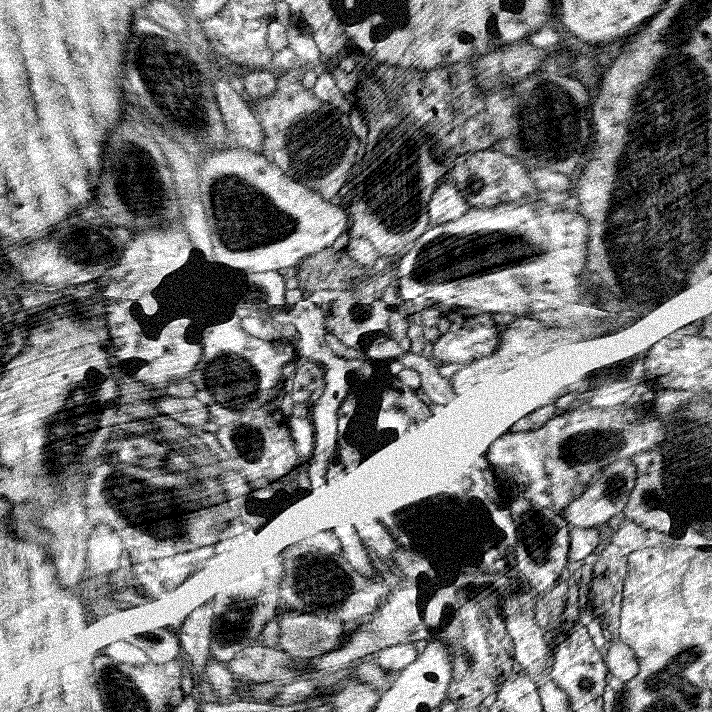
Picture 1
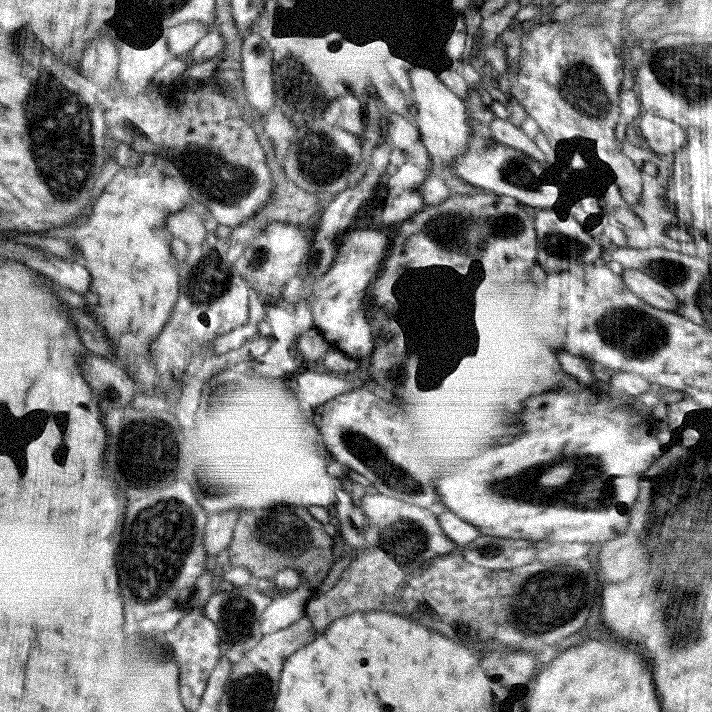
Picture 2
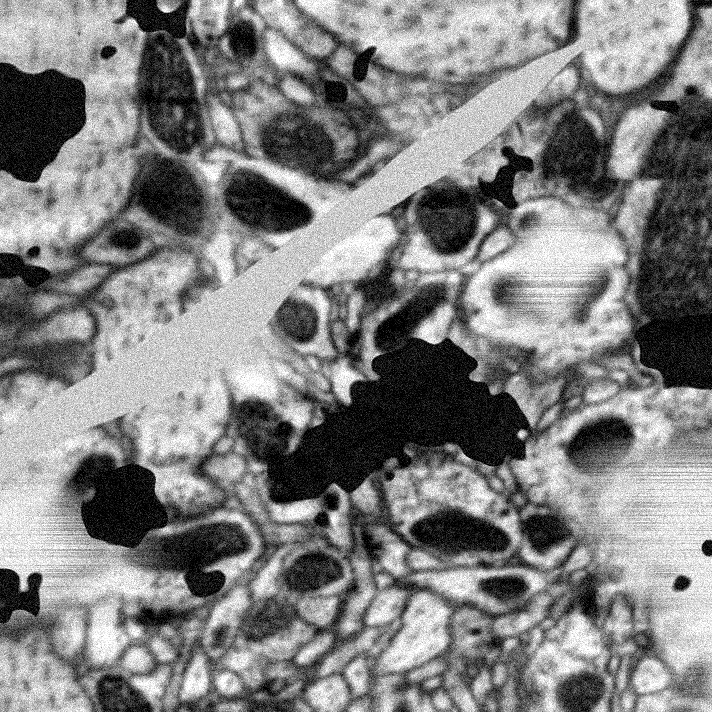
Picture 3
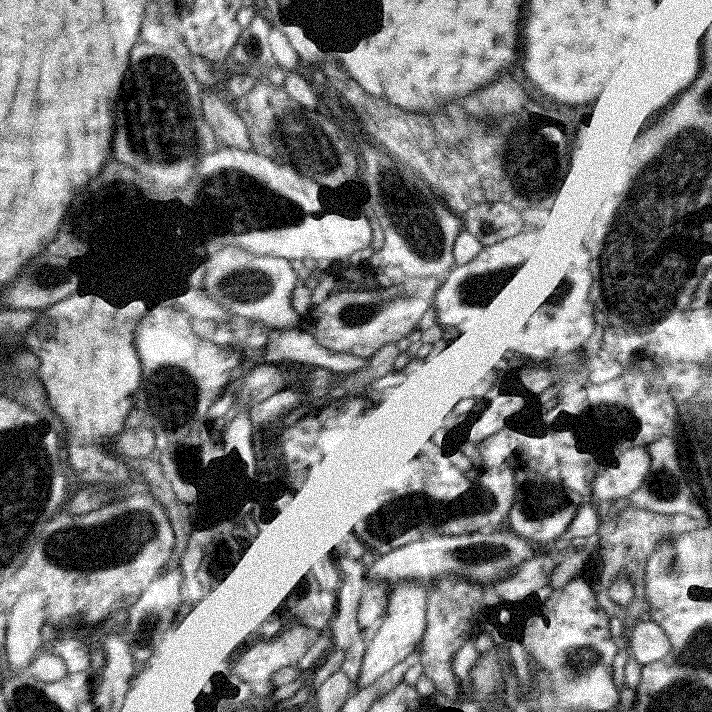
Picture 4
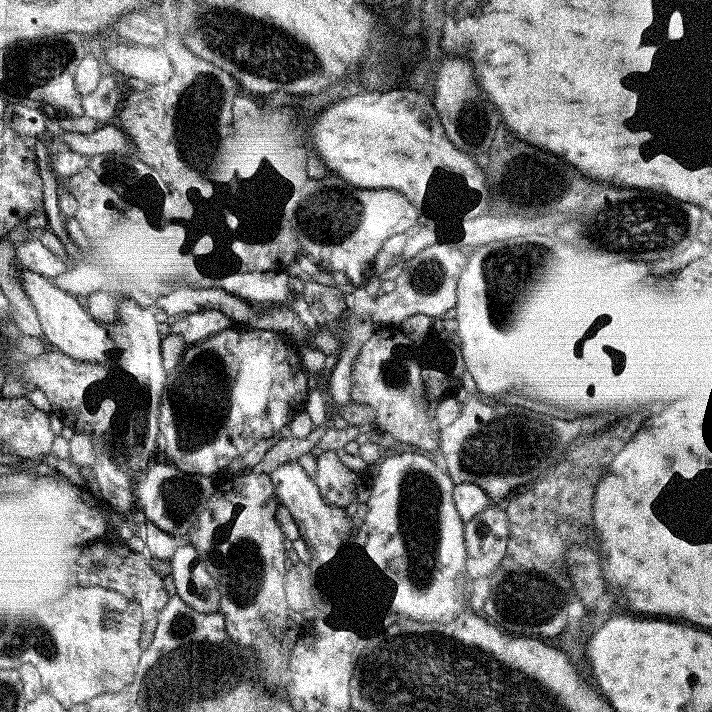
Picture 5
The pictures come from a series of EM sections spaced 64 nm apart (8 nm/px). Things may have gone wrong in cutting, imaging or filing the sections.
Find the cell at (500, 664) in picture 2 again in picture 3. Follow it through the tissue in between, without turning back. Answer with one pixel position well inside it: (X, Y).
(565, 82)

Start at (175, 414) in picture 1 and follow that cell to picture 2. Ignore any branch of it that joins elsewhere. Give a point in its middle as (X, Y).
(188, 226)

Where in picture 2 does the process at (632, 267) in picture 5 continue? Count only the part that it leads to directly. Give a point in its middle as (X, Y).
(219, 527)

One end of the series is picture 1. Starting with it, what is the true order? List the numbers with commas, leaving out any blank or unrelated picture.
1, 5, 4, 3, 2

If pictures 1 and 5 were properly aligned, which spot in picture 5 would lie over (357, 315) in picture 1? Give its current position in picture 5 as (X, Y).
(387, 367)

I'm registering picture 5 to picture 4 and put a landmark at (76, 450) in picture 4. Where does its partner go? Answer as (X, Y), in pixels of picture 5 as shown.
(293, 107)

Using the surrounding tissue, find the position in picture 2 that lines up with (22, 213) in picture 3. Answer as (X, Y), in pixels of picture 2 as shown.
(2, 387)

